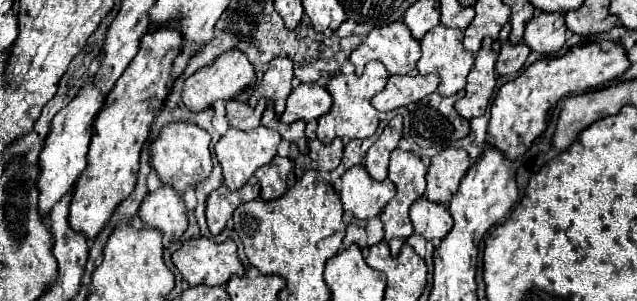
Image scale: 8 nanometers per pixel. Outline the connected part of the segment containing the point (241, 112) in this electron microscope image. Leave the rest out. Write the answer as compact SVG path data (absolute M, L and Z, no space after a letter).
M232 99L232 101L226 101L226 119L232 127L242 129L242 131L250 131L260 125L260 117L262 117L264 107L266 107L264 99L260 99L254 109L246 103Z

